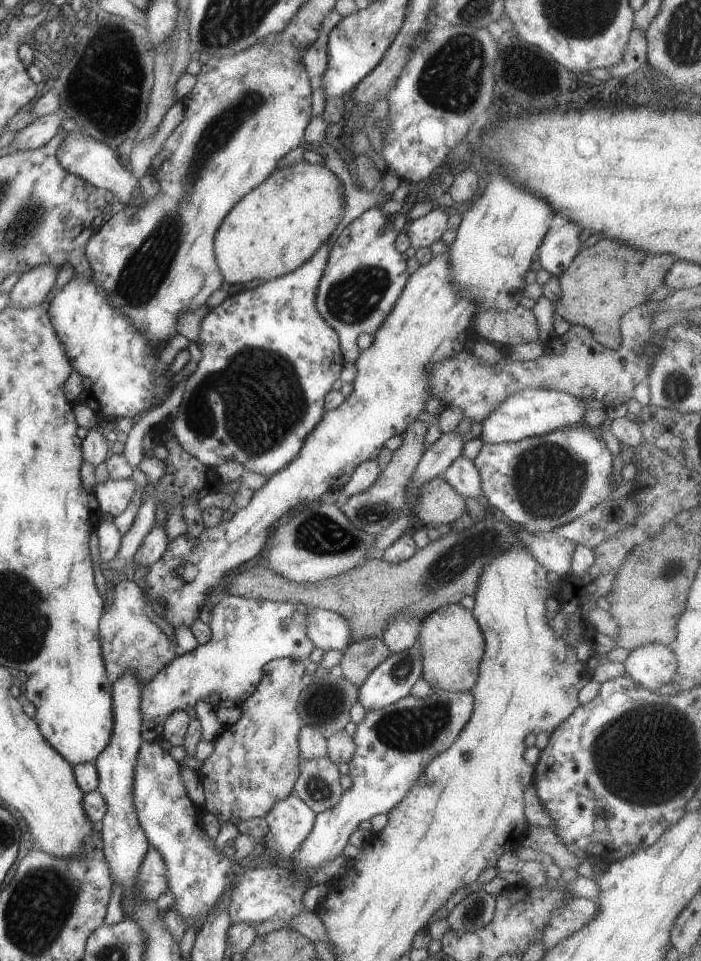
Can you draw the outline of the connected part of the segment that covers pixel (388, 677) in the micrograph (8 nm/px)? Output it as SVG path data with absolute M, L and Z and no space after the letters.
M414 644L409 650L392 653L366 678L362 687L359 688L357 702L365 710L378 710L378 708L385 708L390 704L395 704L398 700L411 695L411 689L420 678L422 670L422 652L420 652L418 644Z

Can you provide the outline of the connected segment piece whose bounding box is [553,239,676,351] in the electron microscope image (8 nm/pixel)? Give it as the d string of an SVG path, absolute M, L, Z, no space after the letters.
M601 239L590 248L581 248L573 263L558 276L562 292L561 297L553 302L554 313L562 316L562 320L566 320L570 326L588 328L598 344L615 351L621 344L620 320L622 320L622 316L632 308L650 301L650 296L664 285L664 278L666 278L666 274L668 274L675 262L676 259L670 254L650 256L650 254L646 254L642 250L638 252L638 250L622 246L622 244L614 242L614 240Z

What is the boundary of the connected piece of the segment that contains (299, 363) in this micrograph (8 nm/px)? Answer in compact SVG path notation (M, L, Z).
M324 242L314 256L294 272L267 281L254 290L227 296L202 320L197 343L202 360L182 384L182 402L178 412L171 416L170 430L182 450L207 468L215 470L234 460L247 472L271 478L298 457L306 436L322 420L325 397L332 391L345 364L337 333L316 308L316 288L324 276L329 252L329 245Z

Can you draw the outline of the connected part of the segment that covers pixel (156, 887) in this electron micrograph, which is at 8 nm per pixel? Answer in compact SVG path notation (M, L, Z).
M150 846L147 856L144 856L138 882L142 895L150 901L155 902L158 896L168 891L166 864L156 848Z

